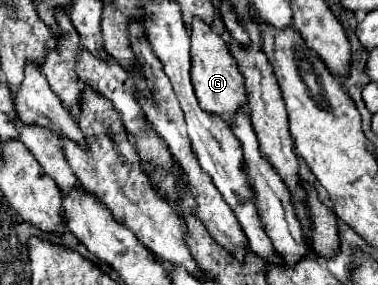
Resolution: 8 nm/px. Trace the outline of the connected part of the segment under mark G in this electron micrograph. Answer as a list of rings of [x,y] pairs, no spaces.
[[[199,18],[193,20],[193,30],[191,30],[191,62],[193,62],[191,82],[195,86],[199,106],[205,112],[219,116],[223,122],[227,122],[227,126],[233,126],[233,118],[235,118],[237,110],[247,108],[247,104],[249,104],[249,98],[245,92],[245,82],[243,82],[237,62],[231,56],[227,44],[223,42],[221,34]]]

